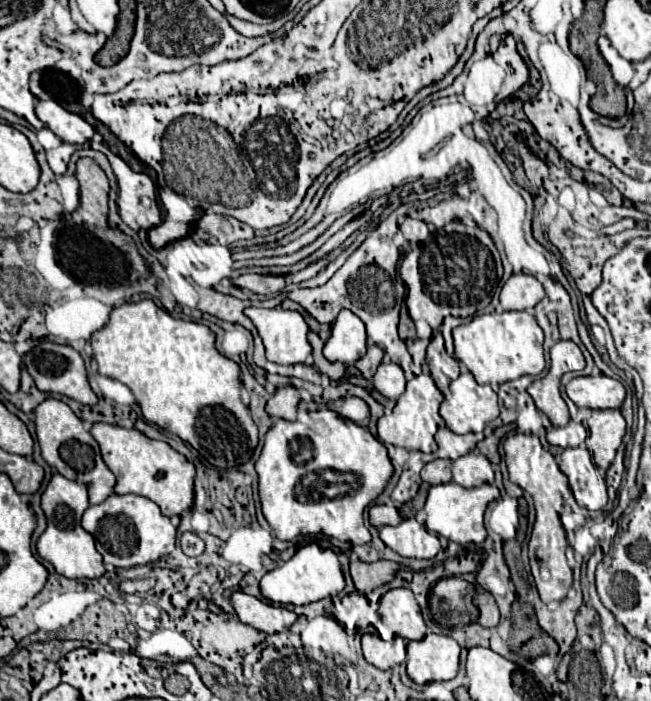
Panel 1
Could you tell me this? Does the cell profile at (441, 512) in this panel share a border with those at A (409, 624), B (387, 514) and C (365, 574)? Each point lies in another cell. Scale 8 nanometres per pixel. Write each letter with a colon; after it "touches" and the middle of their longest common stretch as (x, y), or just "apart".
A: apart
B: apart
C: apart

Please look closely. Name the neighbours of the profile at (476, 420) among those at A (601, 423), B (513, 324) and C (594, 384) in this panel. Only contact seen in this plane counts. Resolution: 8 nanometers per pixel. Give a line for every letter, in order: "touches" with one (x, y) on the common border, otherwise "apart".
A: apart
B: touches (475, 379)
C: apart

